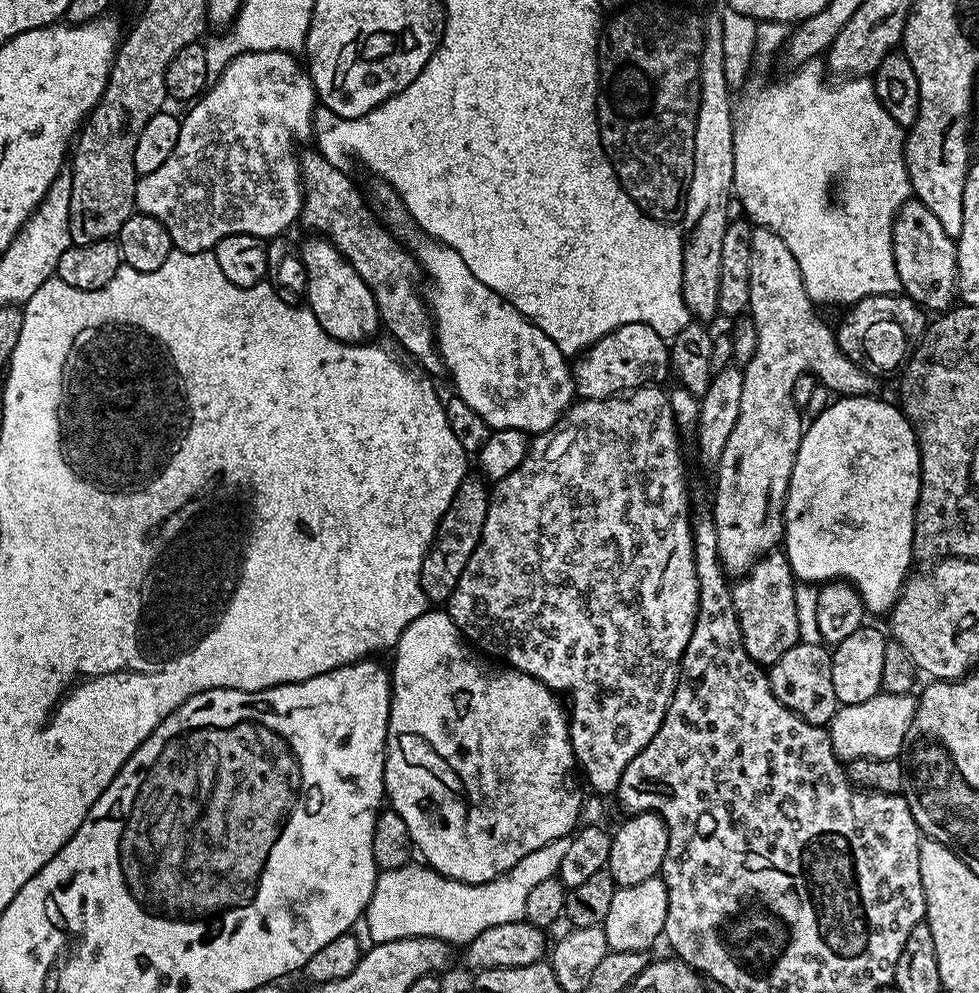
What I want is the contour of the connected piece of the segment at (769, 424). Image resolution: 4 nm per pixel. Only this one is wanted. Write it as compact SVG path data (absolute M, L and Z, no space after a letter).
M753 227L752 241L750 242L750 298L748 299L748 312L750 317L752 316L752 320L750 320L751 327L756 329L756 349L754 350L754 358L750 358L750 362L743 365L742 368L744 374L744 381L742 382L742 406L738 410L738 422L734 422L734 430L730 430L730 438L726 438L726 446L722 450L718 463L715 465L715 468L717 467L716 501L711 501L710 504L712 517L718 530L718 554L720 555L720 561L725 573L732 578L739 578L745 572L749 572L756 565L757 560L773 551L784 538L784 499L788 493L788 479L794 470L796 452L793 448L776 448L776 400L780 400L780 396L791 396L794 378L803 372L812 372L816 376L817 381L829 390L844 388L840 390L848 394L872 394L877 391L875 389L876 384L878 384L877 377L865 372L862 368L857 368L856 363L844 355L844 351L841 350L840 345L836 342L833 329L831 327L828 329L826 325L820 324L820 320L816 317L816 312L812 308L815 308L814 302L806 294L804 283L798 270L798 262L794 262L794 254L790 254L790 250L786 250L786 242L782 242L782 238L778 238L778 234L774 234L769 228Z

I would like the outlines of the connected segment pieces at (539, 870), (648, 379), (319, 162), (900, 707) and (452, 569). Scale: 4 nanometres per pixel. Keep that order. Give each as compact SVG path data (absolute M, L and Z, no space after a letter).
M567 839L550 842L526 854L526 858L519 860L510 871L485 884L451 880L423 862L409 862L394 870L383 870L377 875L366 913L369 941L381 944L402 938L429 936L435 940L445 940L449 946L464 946L482 934L482 930L490 930L490 926L523 920L530 890L538 882L559 873L567 845Z
M627 324L610 334L606 334L598 342L584 349L575 357L571 365L572 386L577 397L586 400L605 400L608 396L618 396L634 388L643 388L651 385L655 376L667 373L670 368L668 359L669 345L665 337L645 324Z
M311 150L299 157L300 175L304 185L304 204L300 208L301 225L305 224L309 228L309 233L315 234L317 237L329 240L336 249L341 252L345 258L354 266L354 270L358 270L358 278L362 278L362 282L366 282L366 286L370 286L370 294L374 294L374 302L380 311L380 322L383 331L389 332L418 363L429 377L444 376L446 369L444 361L440 358L440 352L436 349L436 329L432 323L432 314L426 303L425 297L422 295L422 288L416 283L421 283L422 269L413 253L408 252L387 232L389 229L376 221L376 216L370 209L364 205L364 196L360 193L360 188L347 175L345 169L334 166L330 162L326 162L326 158L320 155L319 151Z
M879 691L866 702L839 705L831 724L827 725L828 737L841 761L858 758L886 758L895 760L903 753L904 739L916 713L917 697L912 694L890 694Z
M465 475L446 514L442 514L442 522L436 531L436 539L425 554L420 571L420 585L426 598L433 605L443 605L454 594L462 578L462 570L466 570L466 562L470 562L470 554L474 554L480 541L482 526L486 522L489 495L489 485L479 475Z

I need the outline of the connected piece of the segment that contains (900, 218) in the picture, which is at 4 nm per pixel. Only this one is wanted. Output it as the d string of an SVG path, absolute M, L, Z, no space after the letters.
M910 198L897 210L892 223L892 253L903 295L909 296L914 303L920 305L921 309L927 310L929 313L932 311L932 314L940 314L953 307L958 296L956 290L956 241L953 236L946 234L946 230L942 230L942 222L938 222L936 215L921 200Z

